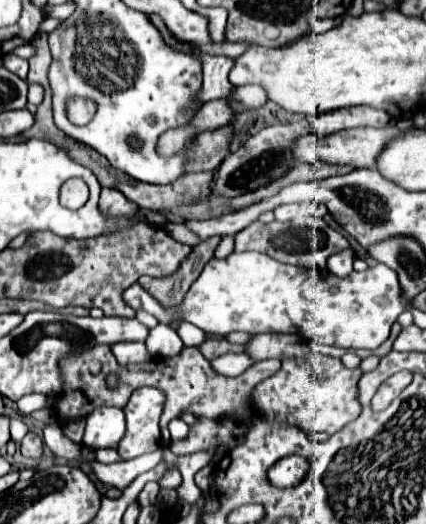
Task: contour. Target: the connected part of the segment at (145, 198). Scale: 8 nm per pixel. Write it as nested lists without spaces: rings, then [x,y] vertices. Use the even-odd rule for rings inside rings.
[[[39,33],[31,45],[37,47],[37,53],[35,57],[29,59],[29,75],[27,75],[27,83],[37,83],[45,89],[45,97],[43,97],[43,103],[39,105],[37,113],[35,113],[35,125],[33,129],[25,131],[23,135],[25,137],[37,137],[37,139],[47,139],[51,141],[53,145],[57,145],[59,149],[67,151],[77,163],[81,165],[87,165],[95,177],[99,179],[101,187],[115,187],[119,189],[121,193],[125,193],[125,197],[129,201],[133,201],[135,205],[139,205],[141,209],[149,209],[149,211],[167,211],[171,215],[177,215],[181,219],[211,219],[211,217],[219,217],[223,213],[229,213],[233,209],[243,209],[247,205],[253,205],[265,197],[271,197],[275,195],[281,187],[289,185],[289,183],[295,183],[295,181],[317,181],[317,179],[325,179],[325,177],[331,177],[331,175],[347,175],[353,171],[353,167],[349,165],[327,165],[323,161],[317,161],[317,163],[305,163],[305,161],[295,161],[293,169],[279,181],[273,181],[271,185],[267,187],[261,187],[253,193],[245,193],[241,197],[223,197],[223,195],[215,195],[211,189],[207,189],[207,183],[211,183],[211,171],[203,171],[203,173],[189,173],[185,175],[183,179],[179,179],[177,183],[171,183],[171,185],[149,185],[149,183],[141,183],[141,181],[135,181],[133,177],[129,177],[127,173],[115,169],[101,153],[95,153],[95,149],[87,147],[87,145],[81,145],[79,141],[67,137],[61,129],[57,129],[57,125],[53,123],[53,115],[51,115],[51,87],[47,83],[47,69],[49,69],[49,63],[51,63],[51,55],[49,55],[49,47],[47,47],[47,33]]]

